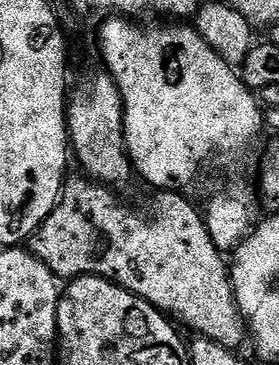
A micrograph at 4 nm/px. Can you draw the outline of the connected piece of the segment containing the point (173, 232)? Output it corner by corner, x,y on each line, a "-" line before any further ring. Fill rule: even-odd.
87,177
79,178
69,178
65,182
60,202
53,209
52,216
41,225
34,239
37,247
35,250
46,256
47,265
57,280
71,281
81,279
83,275
108,279
134,293
139,299
145,299
151,307
163,311
165,316
171,317
181,328
189,327
196,331
192,333
199,338
209,339
229,349
240,349
236,347
246,343
246,324
236,304
229,264
214,245
201,208
199,211
190,200
183,199
183,194
164,191
157,194
160,196
152,207
152,216
147,219
134,208
127,207
112,192
115,190
111,186

